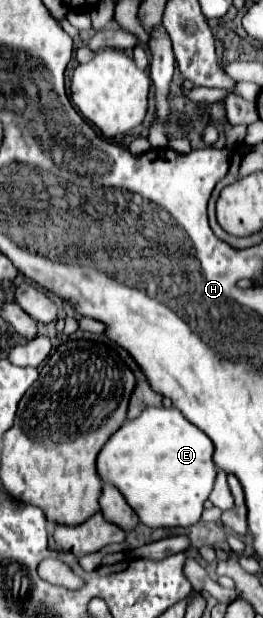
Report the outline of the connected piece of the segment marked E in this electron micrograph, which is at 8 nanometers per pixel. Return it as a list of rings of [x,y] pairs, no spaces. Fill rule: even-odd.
[[[149,407],[137,419],[123,423],[121,429],[111,435],[111,439],[105,443],[97,457],[97,473],[101,473],[103,483],[111,483],[121,491],[125,501],[147,527],[189,527],[201,519],[203,503],[213,489],[217,469],[211,461],[211,455],[211,439],[193,423],[189,423],[179,413],[179,409]]]

